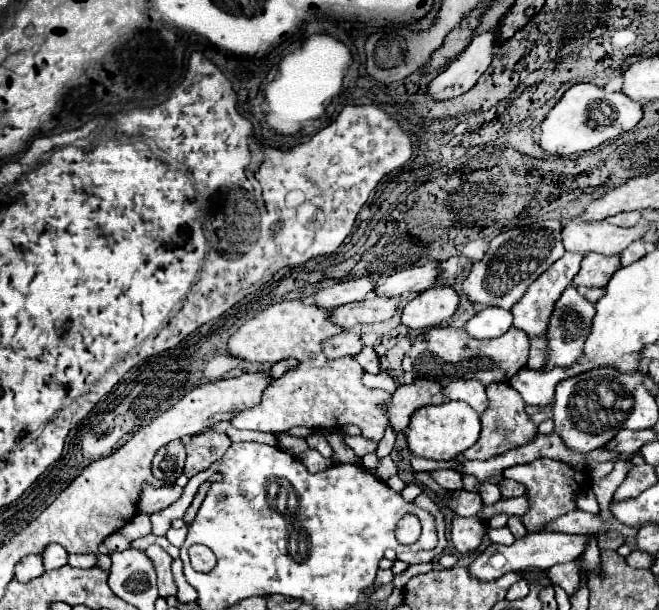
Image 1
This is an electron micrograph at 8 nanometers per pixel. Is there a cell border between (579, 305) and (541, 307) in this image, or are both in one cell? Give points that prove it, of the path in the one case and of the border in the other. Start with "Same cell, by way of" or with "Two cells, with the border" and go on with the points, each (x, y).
Two cells, with the border (540, 370), (546, 362), (544, 335), (546, 334), (548, 323), (550, 323), (554, 305), (558, 302), (563, 290), (566, 290), (567, 286), (573, 284)

